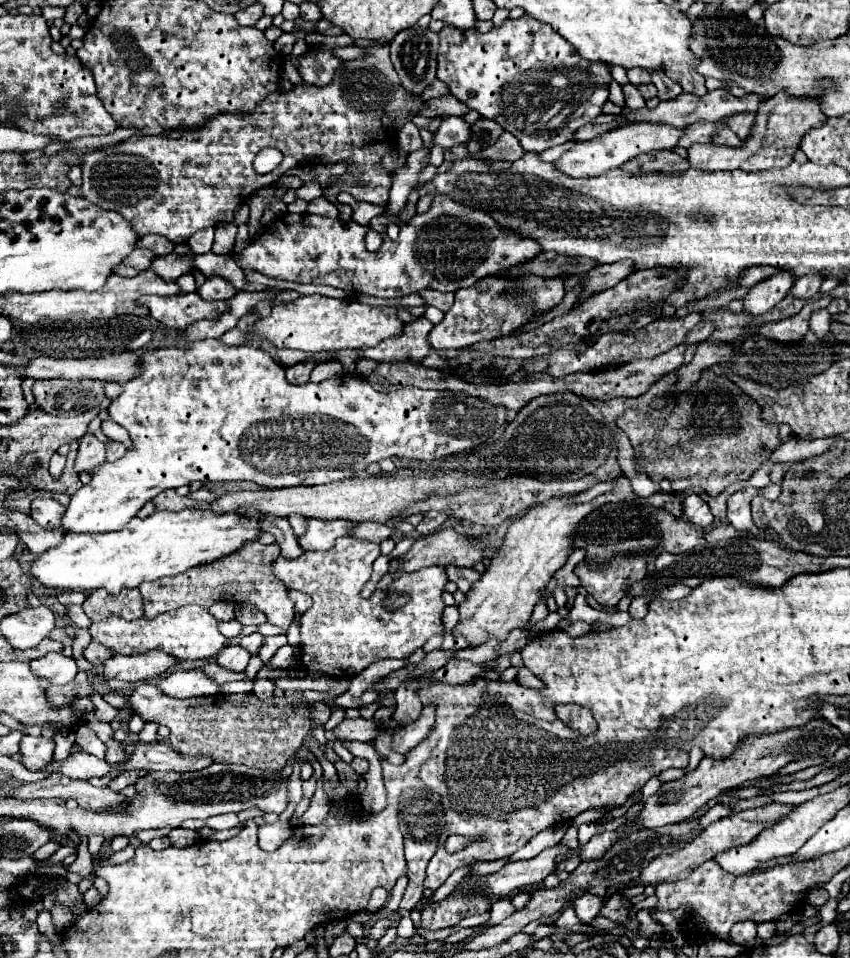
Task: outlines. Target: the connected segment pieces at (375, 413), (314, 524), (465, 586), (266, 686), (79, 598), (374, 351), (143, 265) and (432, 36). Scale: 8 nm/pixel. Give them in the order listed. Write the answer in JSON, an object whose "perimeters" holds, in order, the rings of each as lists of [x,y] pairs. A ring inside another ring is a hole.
{"perimeters":[[[[200,340],[200,342],[192,344],[192,350],[180,350],[178,346],[172,346],[172,348],[150,352],[142,360],[140,376],[122,384],[122,388],[124,388],[124,392],[110,404],[108,412],[110,412],[110,418],[114,422],[118,422],[120,426],[124,426],[128,430],[128,434],[132,438],[132,446],[128,448],[128,452],[120,460],[116,460],[112,464],[102,464],[92,474],[92,482],[88,486],[82,486],[72,496],[70,506],[66,508],[66,514],[62,518],[62,528],[66,532],[84,534],[84,532],[120,530],[156,494],[160,494],[162,490],[168,490],[168,488],[192,484],[194,480],[198,480],[198,482],[250,480],[250,482],[256,482],[262,488],[272,490],[272,488],[284,488],[284,486],[296,486],[296,484],[324,484],[324,482],[352,478],[352,476],[358,476],[360,472],[364,472],[364,468],[370,462],[378,462],[382,458],[414,458],[414,460],[424,460],[424,462],[440,460],[440,458],[460,454],[460,452],[466,452],[474,446],[484,444],[508,420],[508,410],[504,410],[504,406],[494,406],[494,404],[484,402],[480,398],[472,398],[468,394],[452,394],[452,392],[446,392],[446,390],[440,392],[440,390],[422,390],[422,388],[406,386],[406,388],[400,388],[396,392],[384,394],[384,392],[376,392],[368,384],[368,380],[358,378],[358,376],[336,376],[336,378],[324,380],[320,384],[314,384],[314,382],[290,384],[284,376],[284,366],[278,364],[268,352],[264,352],[260,348],[252,348],[252,346],[226,346],[222,340]]],[[[310,520],[308,532],[302,538],[298,538],[298,542],[304,550],[328,550],[334,546],[336,538],[348,536],[348,530],[352,530],[352,526],[356,524],[344,520],[332,520],[332,522]]],[[[448,566],[446,572],[448,572],[448,578],[450,578],[452,582],[456,582],[458,590],[462,590],[462,592],[468,592],[470,586],[480,578],[480,574],[478,574],[474,568],[456,568],[456,566]]],[[[254,680],[254,694],[260,700],[270,698],[272,696],[272,690],[274,690],[274,682],[272,680]]],[[[64,590],[58,592],[58,600],[66,606],[66,604],[82,604],[86,600],[86,592],[80,590]]],[[[418,318],[412,324],[406,324],[404,334],[382,340],[374,348],[360,350],[358,358],[370,360],[414,360],[420,362],[432,348],[428,344],[428,332],[432,330],[432,322],[428,318]]],[[[136,248],[114,272],[120,276],[136,276],[152,266],[152,258],[156,258],[156,254],[152,250]]],[[[420,26],[406,28],[392,38],[392,64],[408,92],[422,94],[426,86],[436,78],[438,46],[438,34]]]]}

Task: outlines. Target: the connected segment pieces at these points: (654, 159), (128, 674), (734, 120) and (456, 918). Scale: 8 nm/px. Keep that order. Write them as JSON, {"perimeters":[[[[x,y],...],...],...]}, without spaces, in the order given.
{"perimeters":[[[[658,150],[656,154],[640,154],[628,162],[624,162],[622,170],[630,174],[648,174],[648,172],[664,172],[664,174],[684,174],[690,164],[680,158],[672,150]]],[[[152,650],[148,654],[134,654],[134,656],[112,656],[98,668],[94,676],[98,682],[106,682],[112,678],[126,682],[152,680],[164,674],[176,662],[178,658],[172,658],[170,654],[164,654],[160,650]]],[[[742,112],[742,114],[734,114],[732,118],[726,118],[726,122],[728,122],[728,128],[740,138],[740,140],[744,140],[744,138],[748,138],[748,134],[750,134],[750,130],[752,130],[752,124],[754,124],[754,114],[752,112]]],[[[456,888],[446,900],[424,906],[422,914],[422,928],[424,930],[440,930],[456,926],[468,914],[484,914],[490,910],[488,898],[480,898],[480,894],[472,894],[470,888]]]]}

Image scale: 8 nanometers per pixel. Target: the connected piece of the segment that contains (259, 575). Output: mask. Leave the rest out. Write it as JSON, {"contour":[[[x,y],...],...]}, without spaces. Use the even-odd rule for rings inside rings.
{"contour":[[[248,542],[240,552],[230,554],[218,562],[196,566],[184,574],[160,578],[156,582],[144,582],[140,586],[142,598],[144,598],[144,612],[146,618],[156,618],[158,614],[164,614],[168,610],[186,606],[186,604],[198,604],[206,610],[218,602],[234,602],[234,604],[252,604],[260,612],[266,614],[268,622],[274,626],[280,626],[288,630],[288,626],[294,620],[294,606],[288,598],[288,588],[280,584],[278,578],[272,578],[272,558],[280,556],[278,544],[260,544],[260,542]]]}

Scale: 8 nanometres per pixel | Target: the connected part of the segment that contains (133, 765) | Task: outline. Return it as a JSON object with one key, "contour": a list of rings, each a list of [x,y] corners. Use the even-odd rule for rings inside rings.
{"contour":[[[152,742],[152,744],[138,744],[134,756],[124,762],[124,770],[174,770],[174,772],[194,772],[208,768],[212,764],[212,758],[200,756],[200,758],[188,758],[186,754],[176,754],[168,744],[164,742]]]}

